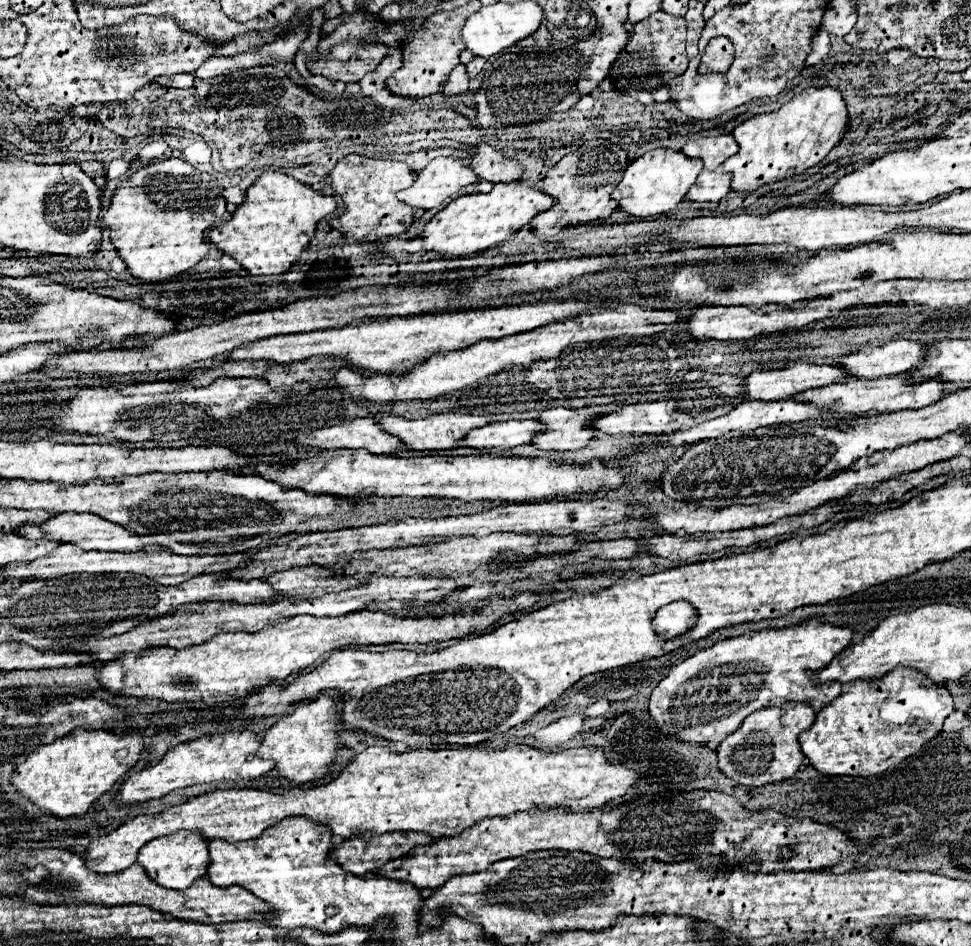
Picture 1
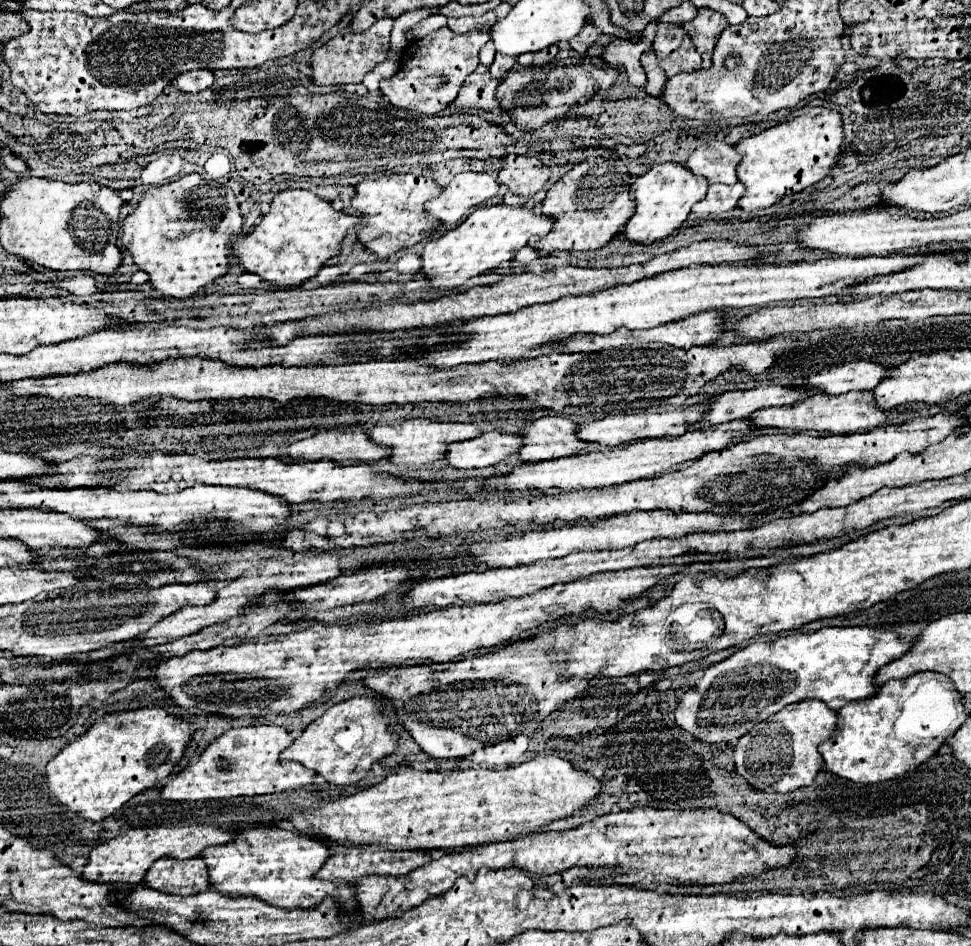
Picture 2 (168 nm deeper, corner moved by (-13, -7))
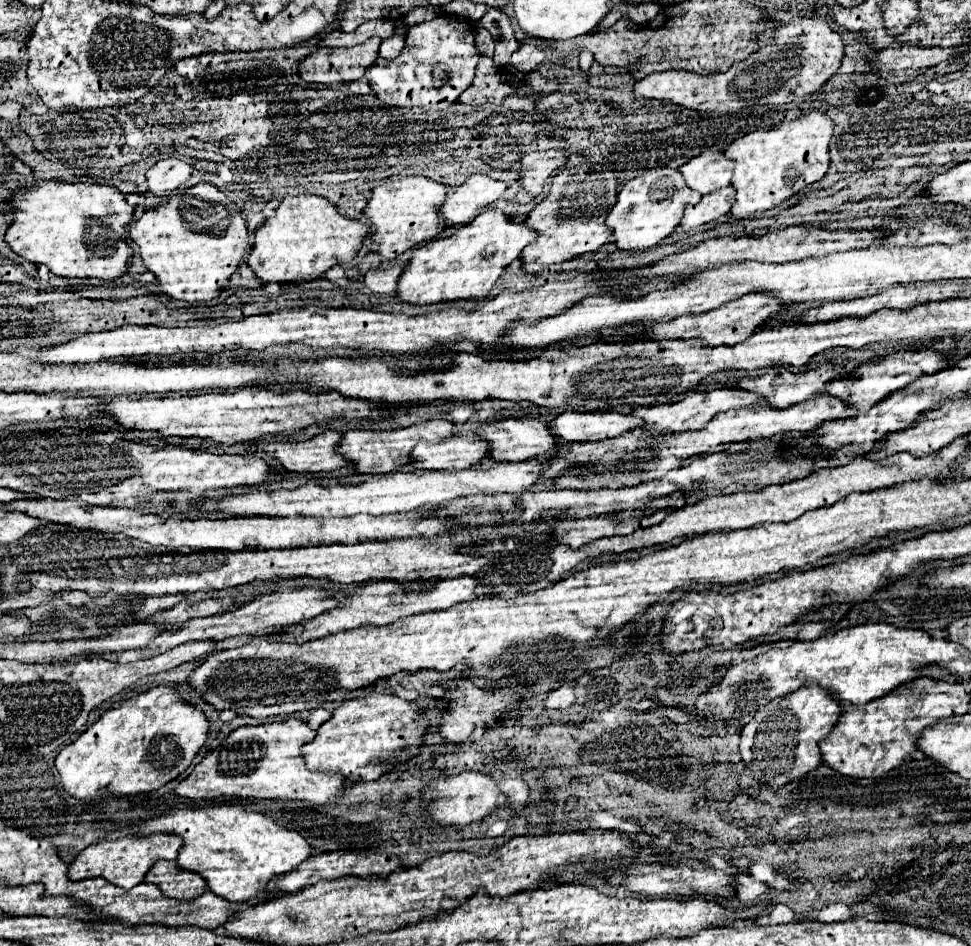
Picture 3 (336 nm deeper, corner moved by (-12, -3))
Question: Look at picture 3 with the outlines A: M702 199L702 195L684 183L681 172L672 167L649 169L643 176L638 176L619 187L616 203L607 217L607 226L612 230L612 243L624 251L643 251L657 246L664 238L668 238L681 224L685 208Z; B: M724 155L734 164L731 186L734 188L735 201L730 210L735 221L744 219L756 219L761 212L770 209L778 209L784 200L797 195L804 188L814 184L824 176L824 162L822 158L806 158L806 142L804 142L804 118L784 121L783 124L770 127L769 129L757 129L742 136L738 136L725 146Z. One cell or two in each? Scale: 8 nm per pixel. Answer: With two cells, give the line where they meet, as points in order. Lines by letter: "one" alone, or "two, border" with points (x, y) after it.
A: one
B: one

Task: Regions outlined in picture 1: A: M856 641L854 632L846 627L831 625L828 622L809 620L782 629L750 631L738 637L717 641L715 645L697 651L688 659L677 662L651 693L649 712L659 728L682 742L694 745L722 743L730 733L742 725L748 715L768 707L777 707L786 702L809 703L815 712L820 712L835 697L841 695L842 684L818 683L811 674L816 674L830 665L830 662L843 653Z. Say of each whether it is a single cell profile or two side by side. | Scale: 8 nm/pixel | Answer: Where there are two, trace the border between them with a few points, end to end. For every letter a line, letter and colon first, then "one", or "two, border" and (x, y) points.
A: one

